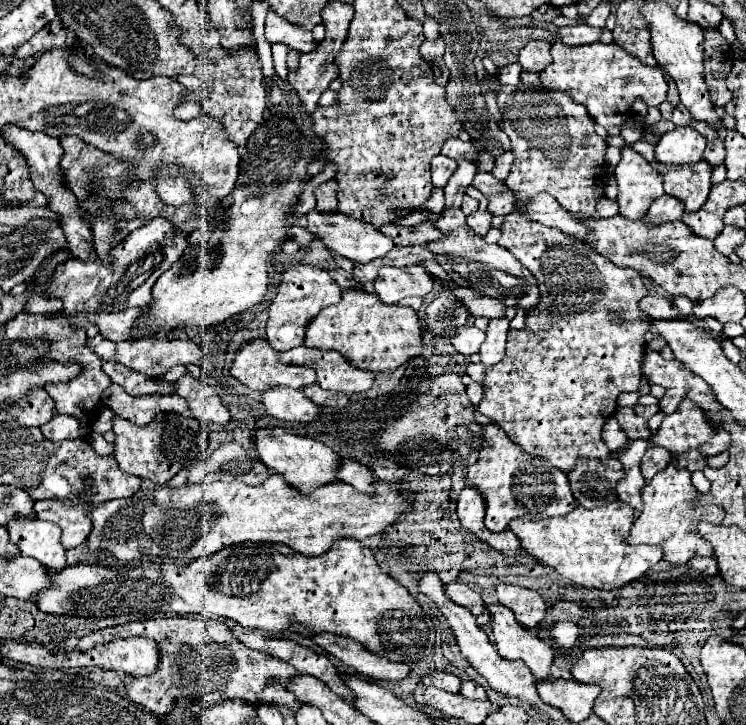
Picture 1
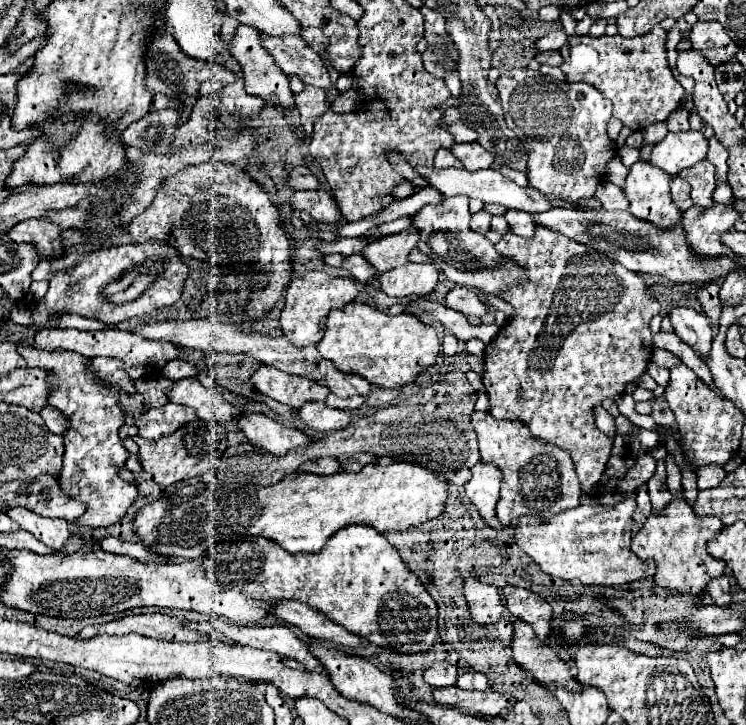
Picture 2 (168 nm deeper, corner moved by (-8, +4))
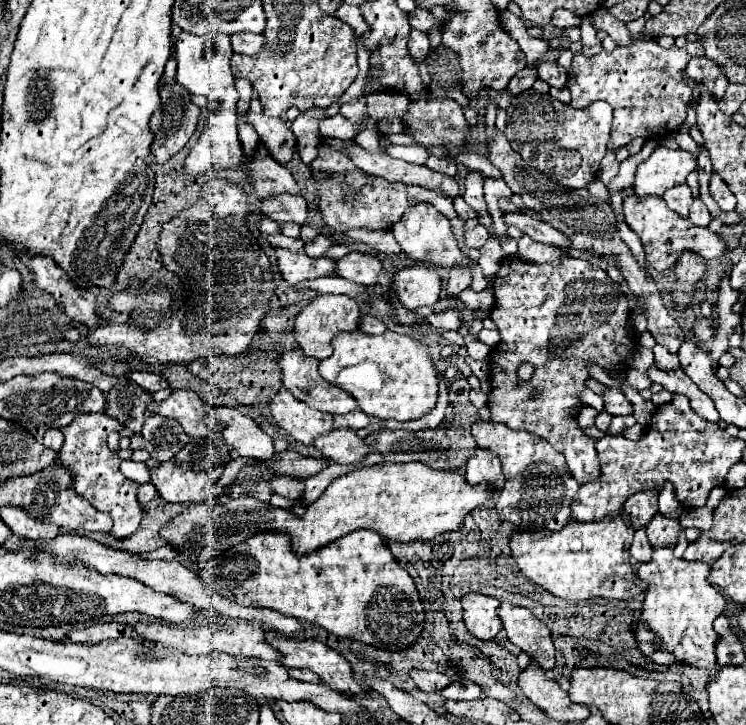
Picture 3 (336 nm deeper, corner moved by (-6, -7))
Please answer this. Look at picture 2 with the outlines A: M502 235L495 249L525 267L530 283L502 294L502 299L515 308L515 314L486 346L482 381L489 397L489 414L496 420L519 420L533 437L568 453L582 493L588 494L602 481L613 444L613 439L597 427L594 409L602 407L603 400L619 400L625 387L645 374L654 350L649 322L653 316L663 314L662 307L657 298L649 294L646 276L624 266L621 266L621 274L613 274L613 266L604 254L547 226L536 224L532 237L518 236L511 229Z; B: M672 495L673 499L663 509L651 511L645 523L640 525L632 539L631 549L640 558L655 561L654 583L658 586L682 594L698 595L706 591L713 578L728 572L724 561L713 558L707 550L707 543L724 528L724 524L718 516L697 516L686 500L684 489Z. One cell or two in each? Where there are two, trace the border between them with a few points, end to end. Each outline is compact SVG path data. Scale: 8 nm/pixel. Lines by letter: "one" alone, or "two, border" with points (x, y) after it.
A: one
B: one

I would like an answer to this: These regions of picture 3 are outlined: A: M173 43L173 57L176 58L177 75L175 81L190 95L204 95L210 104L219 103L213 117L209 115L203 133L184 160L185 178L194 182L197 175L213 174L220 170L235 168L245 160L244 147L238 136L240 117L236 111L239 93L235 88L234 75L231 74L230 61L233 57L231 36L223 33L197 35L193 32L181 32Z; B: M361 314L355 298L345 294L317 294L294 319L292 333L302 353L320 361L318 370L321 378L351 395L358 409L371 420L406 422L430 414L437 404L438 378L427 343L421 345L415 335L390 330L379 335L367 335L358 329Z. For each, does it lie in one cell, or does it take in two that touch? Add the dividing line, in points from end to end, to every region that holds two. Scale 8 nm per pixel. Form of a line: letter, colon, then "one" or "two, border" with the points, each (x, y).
A: one
B: two, border (357, 328), (339, 332), (331, 340), (332, 353), (320, 362)

